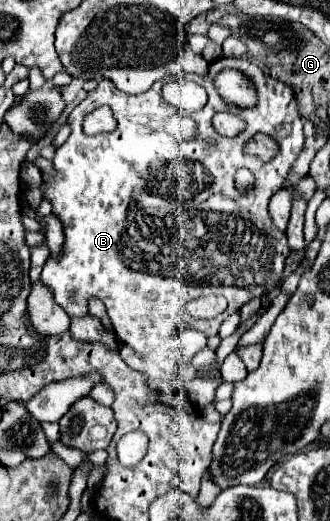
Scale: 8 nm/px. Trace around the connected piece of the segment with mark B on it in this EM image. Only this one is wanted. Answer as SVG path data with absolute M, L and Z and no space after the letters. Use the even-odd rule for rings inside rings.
M220 58L212 62L208 74L198 78L198 82L208 92L208 104L200 112L196 112L196 116L192 116L198 122L200 136L190 142L164 142L164 126L168 118L176 114L176 108L168 106L162 100L162 82L156 82L144 94L130 96L120 92L112 80L100 80L96 90L92 90L70 112L68 124L72 126L72 134L56 150L56 156L52 160L54 172L44 172L42 196L52 204L52 214L56 214L64 226L64 244L60 254L46 260L42 268L42 284L46 284L46 288L52 292L54 302L62 306L72 318L88 316L88 300L100 298L106 306L110 320L114 322L118 340L134 348L134 352L142 358L150 354L150 340L154 350L160 340L170 336L172 328L176 328L188 318L184 314L184 306L198 296L222 294L228 298L228 308L218 318L202 322L202 332L206 336L218 334L218 326L222 324L222 320L226 320L232 312L240 310L242 304L256 296L264 296L266 292L272 292L276 288L284 270L286 256L290 254L286 236L272 224L268 216L268 196L282 188L304 144L302 120L292 88L282 84L280 80L266 76L258 66L242 58ZM212 66L238 66L238 70L254 82L258 94L256 104L244 110L224 102L212 82ZM102 104L108 104L112 108L118 126L110 134L86 136L82 132L82 120ZM224 110L242 114L242 118L246 120L248 128L238 138L228 140L214 132L212 116ZM254 134L266 134L278 144L278 154L274 160L264 164L258 156L244 154L244 144ZM238 168L248 168L254 174L254 190L248 194L240 194L236 190L234 174ZM214 194L222 196L222 208L216 208L220 204L214 202L210 208L210 198Z

